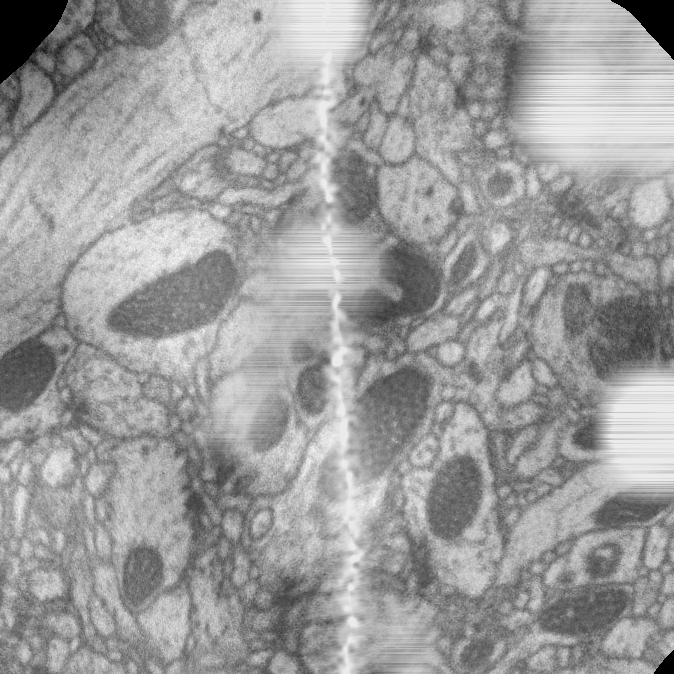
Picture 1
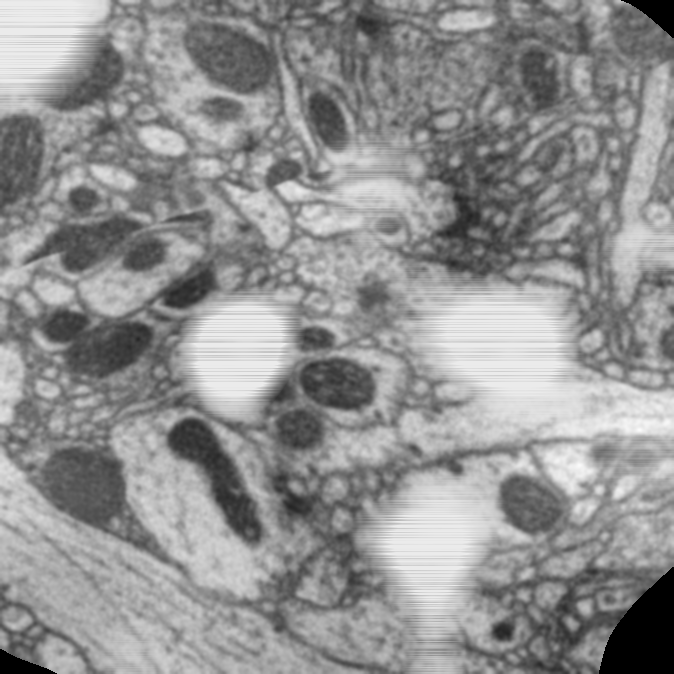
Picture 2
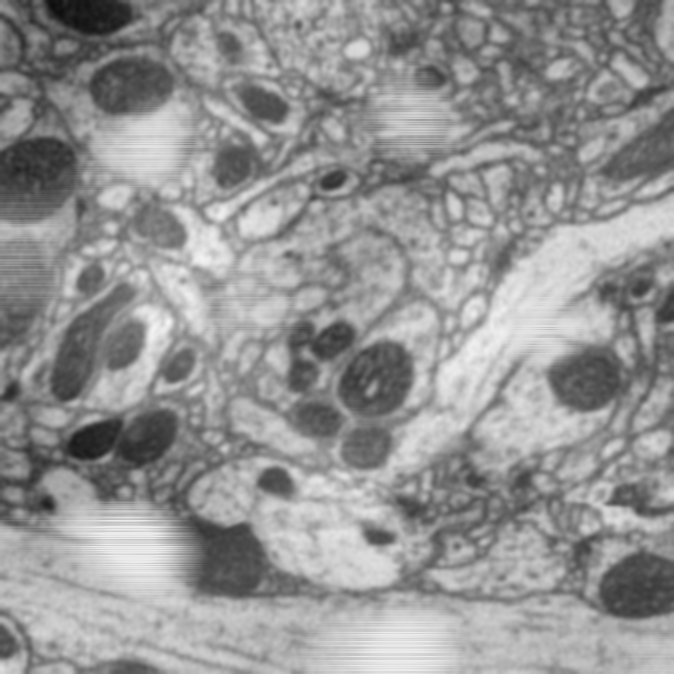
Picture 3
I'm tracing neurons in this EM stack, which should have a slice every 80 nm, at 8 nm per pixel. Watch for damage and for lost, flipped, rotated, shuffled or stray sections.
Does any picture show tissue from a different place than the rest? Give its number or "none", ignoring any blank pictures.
none

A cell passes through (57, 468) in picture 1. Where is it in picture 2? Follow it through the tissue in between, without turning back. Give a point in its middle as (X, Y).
(489, 628)

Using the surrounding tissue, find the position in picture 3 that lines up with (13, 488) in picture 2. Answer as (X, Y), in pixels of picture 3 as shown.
(170, 590)

